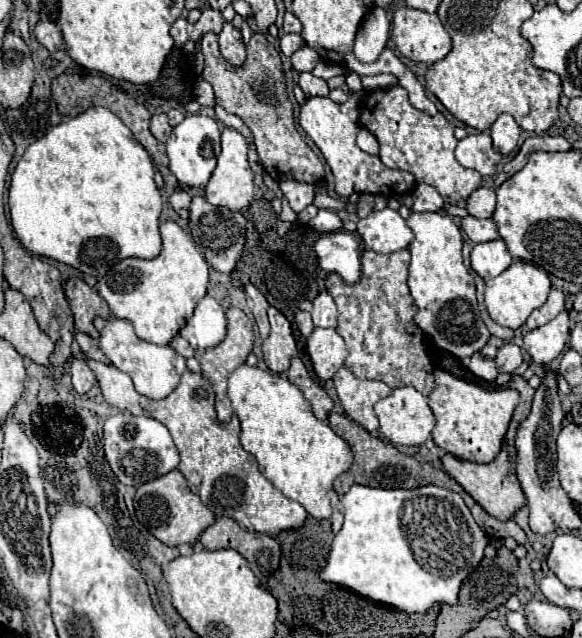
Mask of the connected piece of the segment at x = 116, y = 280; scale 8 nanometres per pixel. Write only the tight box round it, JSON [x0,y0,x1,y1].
[98,221,208,345]

